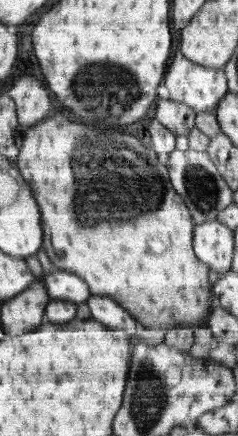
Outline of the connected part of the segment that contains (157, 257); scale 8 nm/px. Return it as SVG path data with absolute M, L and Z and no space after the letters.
M55 113L47 119L43 119L41 123L28 128L24 134L16 167L34 189L35 197L42 211L43 229L46 232L43 250L47 253L51 263L61 270L74 273L84 279L89 284L93 296L109 296L115 299L119 305L123 305L139 321L141 326L147 327L147 329L165 329L168 331L173 327L179 328L183 325L194 329L208 327L209 315L211 315L213 303L216 301L211 279L209 279L211 268L203 263L195 253L194 231L197 224L183 196L175 191L167 165L161 163L157 152L153 151L152 147L145 147L141 139L127 135L119 129L111 131L111 129L103 129L103 127L97 127L97 125L83 125L83 123L71 121L63 113Z

